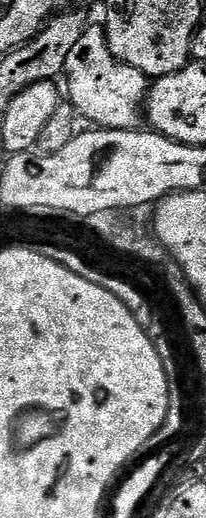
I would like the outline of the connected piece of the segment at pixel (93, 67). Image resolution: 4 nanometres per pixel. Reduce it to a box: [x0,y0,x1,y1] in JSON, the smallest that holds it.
[64,25,149,129]

